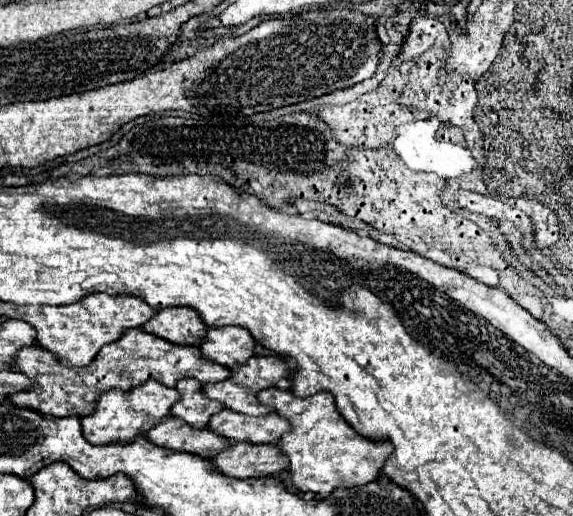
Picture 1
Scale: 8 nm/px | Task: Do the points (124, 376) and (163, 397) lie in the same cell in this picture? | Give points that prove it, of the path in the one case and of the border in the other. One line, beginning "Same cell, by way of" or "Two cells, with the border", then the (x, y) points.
Two cells, with the border (96, 404), (101, 394), (113, 390), (113, 388), (120, 388), (130, 392), (133, 388), (146, 384), (149, 380), (160, 382), (163, 386), (176, 388)

